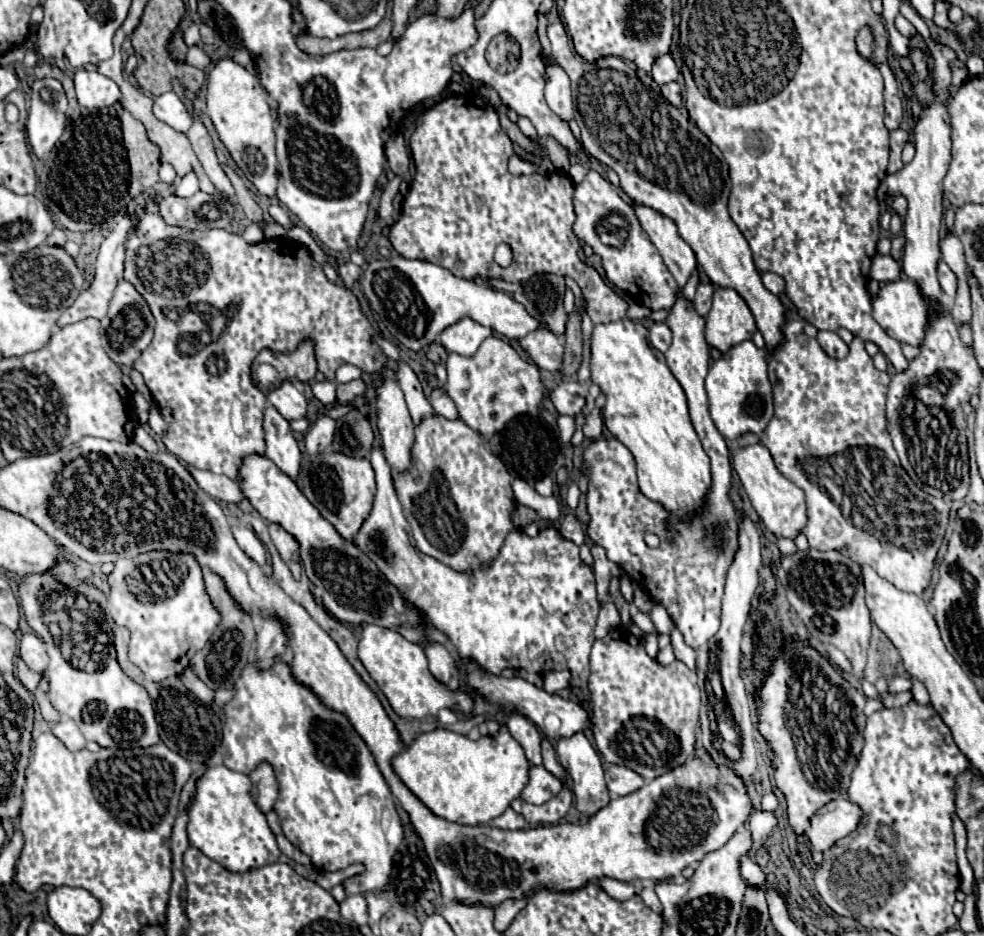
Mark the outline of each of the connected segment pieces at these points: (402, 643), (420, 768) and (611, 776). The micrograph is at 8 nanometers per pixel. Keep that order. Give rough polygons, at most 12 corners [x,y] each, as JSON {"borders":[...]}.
{"borders":[[[365,625],[359,659],[399,717],[473,709],[429,673],[423,647]],[[503,723],[419,735],[393,761],[439,817],[483,825],[529,781]],[[623,765],[605,771],[611,797],[629,795],[645,785]]]}

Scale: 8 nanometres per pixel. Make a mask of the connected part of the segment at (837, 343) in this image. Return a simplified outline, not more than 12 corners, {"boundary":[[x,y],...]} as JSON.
{"boundary":[[819,331],[821,349],[835,359],[843,359],[849,347],[833,331]]}

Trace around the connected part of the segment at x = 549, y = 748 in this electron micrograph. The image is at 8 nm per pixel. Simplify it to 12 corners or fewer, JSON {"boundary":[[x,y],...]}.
{"boundary":[[543,739],[543,767],[565,779],[565,771],[559,765],[555,749]]}

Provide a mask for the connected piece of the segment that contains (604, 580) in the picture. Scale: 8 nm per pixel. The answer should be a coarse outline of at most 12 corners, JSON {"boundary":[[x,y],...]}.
{"boundary":[[591,547],[597,599],[603,603],[609,595],[611,577],[623,571],[611,563],[605,549]]}

